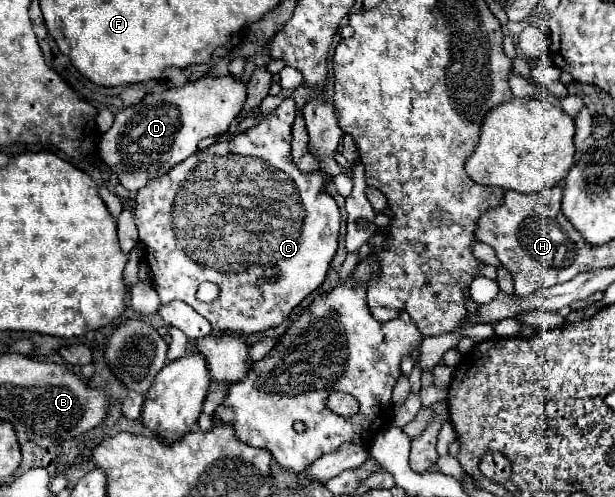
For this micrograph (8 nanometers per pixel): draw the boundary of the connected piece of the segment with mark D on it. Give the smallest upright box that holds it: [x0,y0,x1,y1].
[100,75,246,193]

